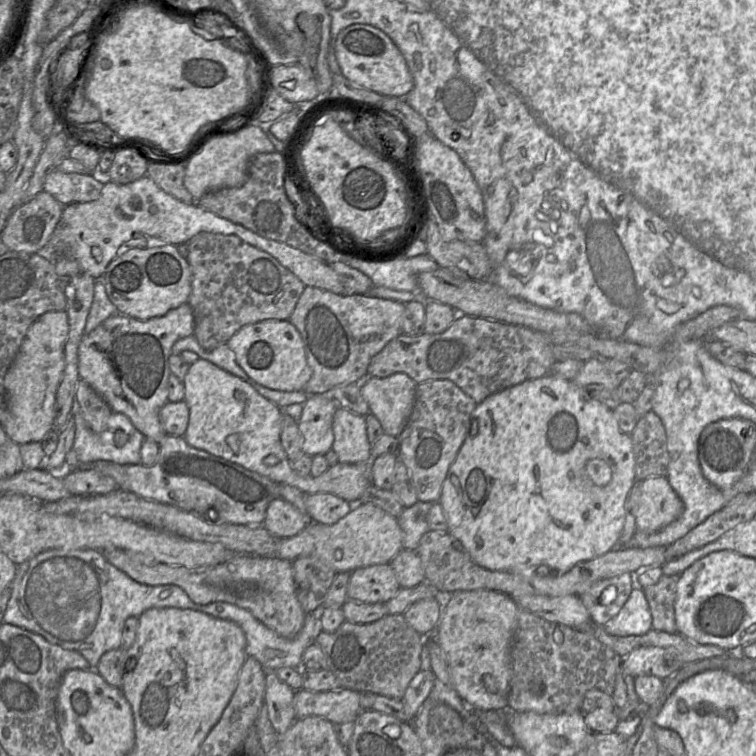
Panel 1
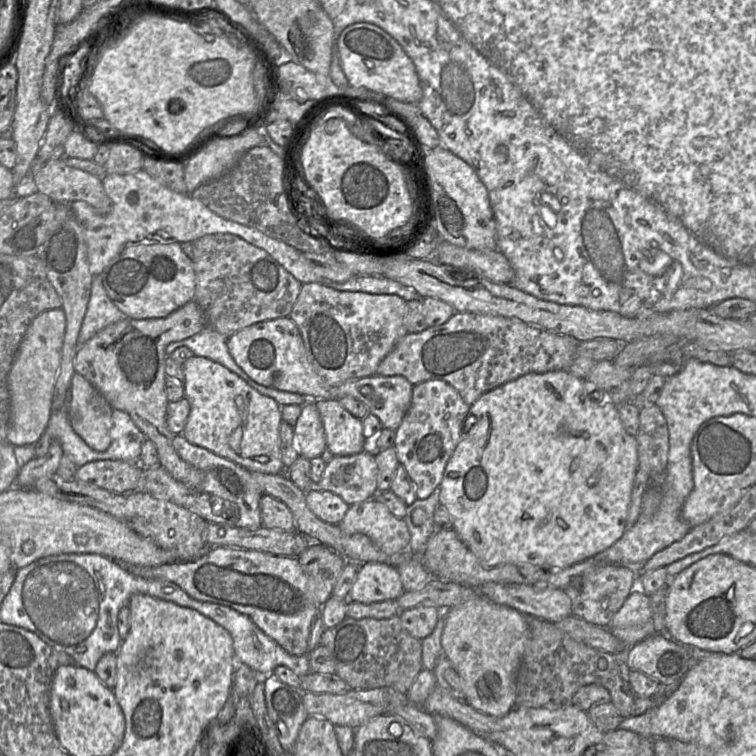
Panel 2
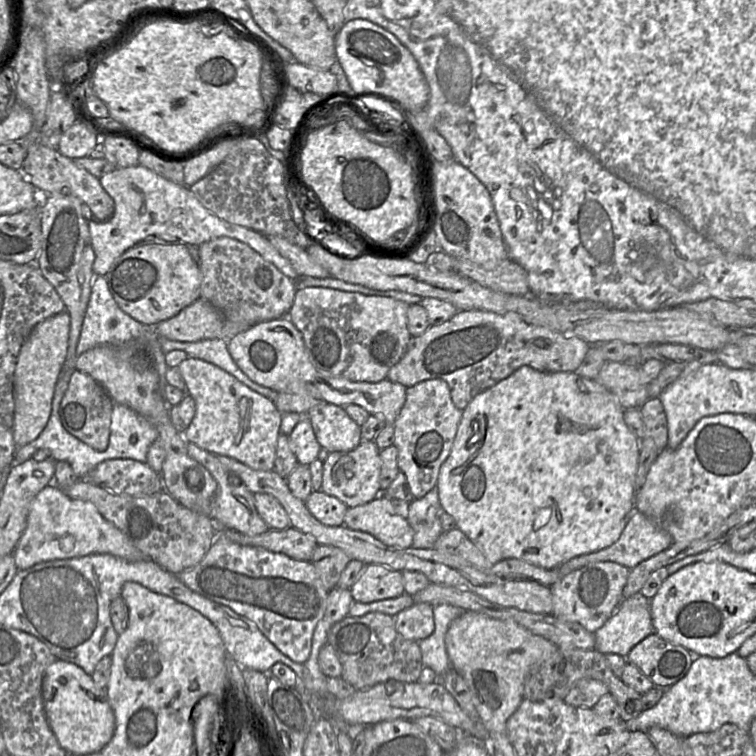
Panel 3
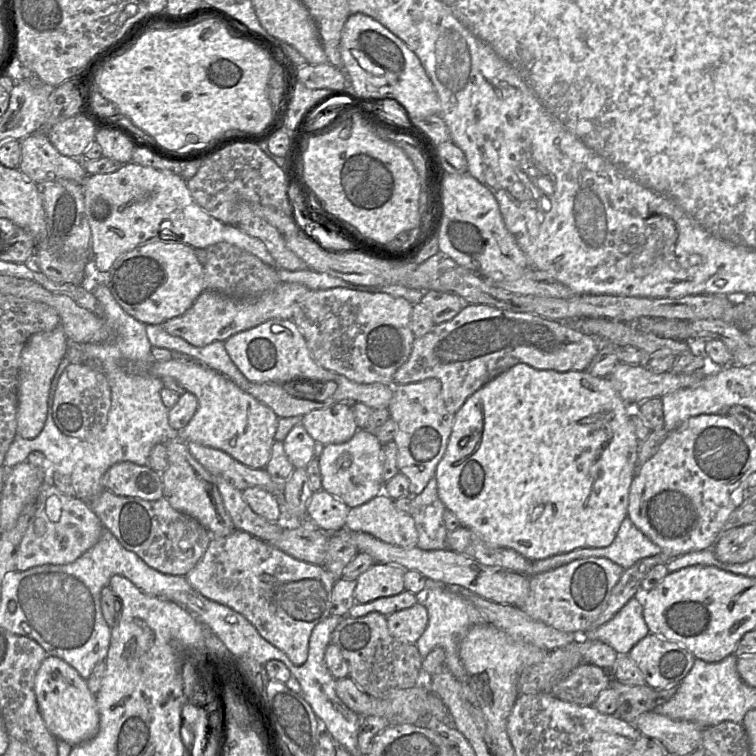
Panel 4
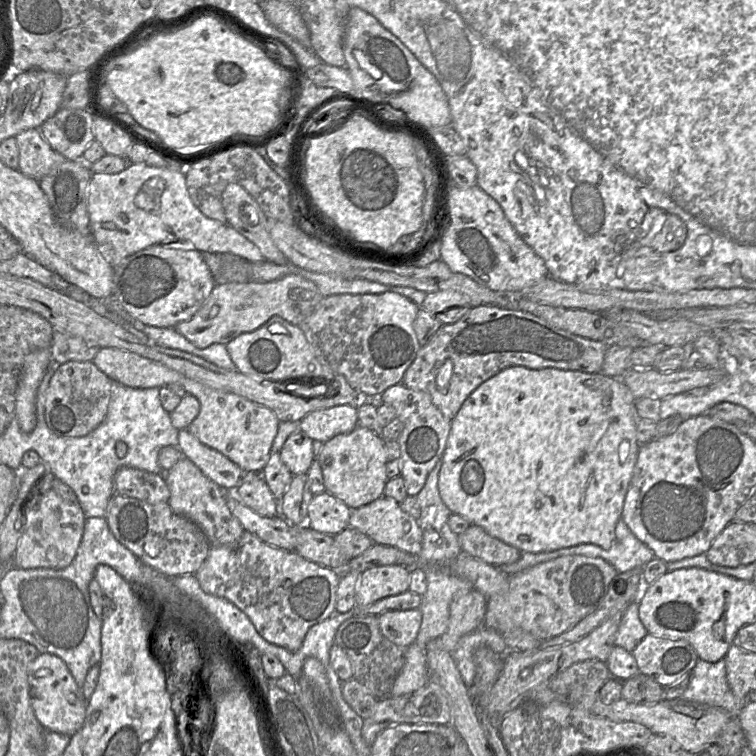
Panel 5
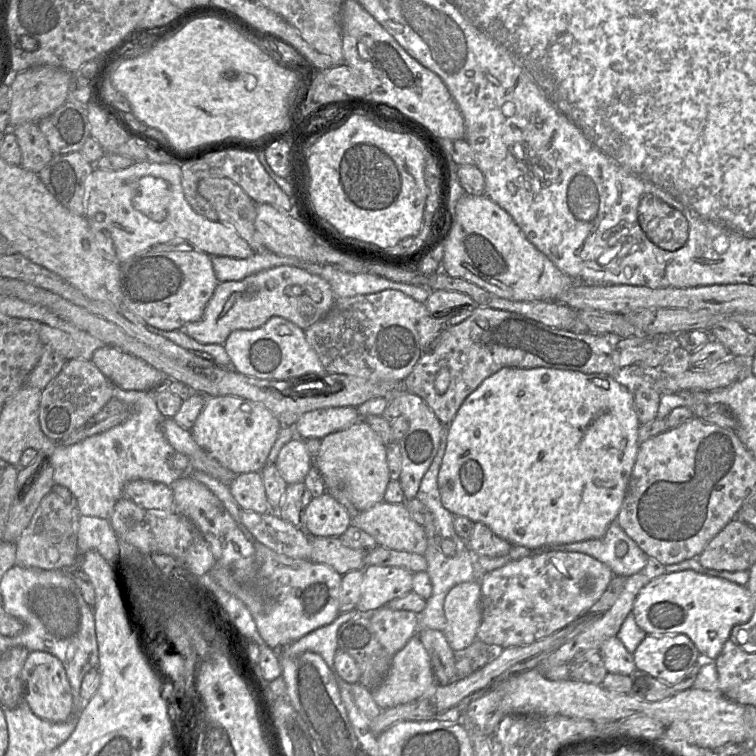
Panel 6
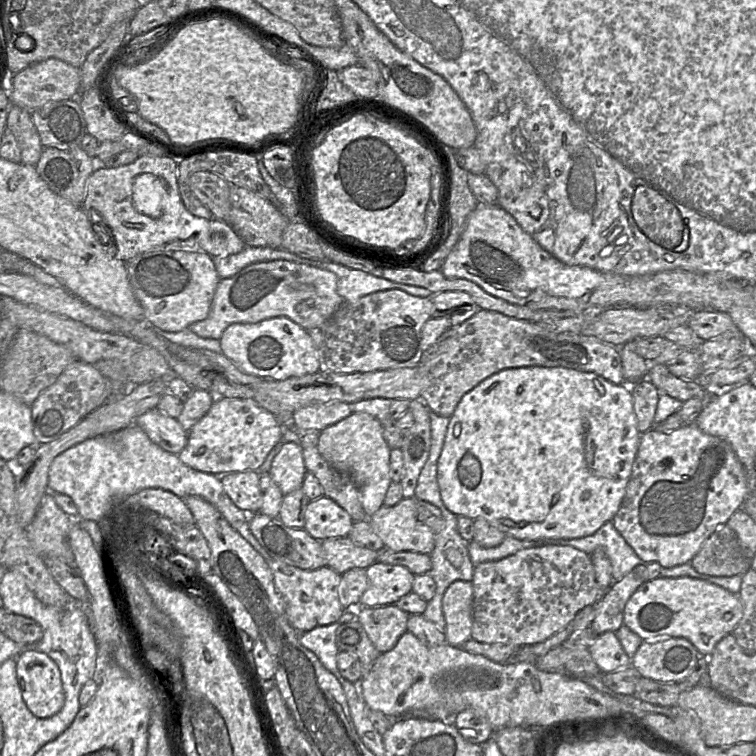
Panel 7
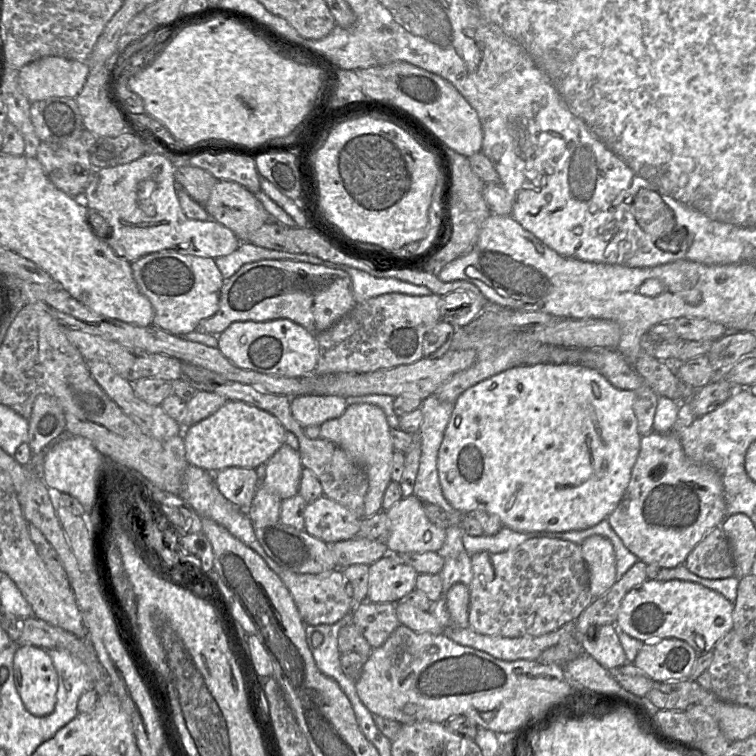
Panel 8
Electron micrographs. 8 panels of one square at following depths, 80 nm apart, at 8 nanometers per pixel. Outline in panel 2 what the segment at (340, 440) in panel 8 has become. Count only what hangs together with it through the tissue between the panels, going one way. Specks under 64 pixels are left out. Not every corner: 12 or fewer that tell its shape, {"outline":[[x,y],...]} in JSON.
{"outline":[[376,451],[334,456],[311,489],[351,506],[373,498]]}

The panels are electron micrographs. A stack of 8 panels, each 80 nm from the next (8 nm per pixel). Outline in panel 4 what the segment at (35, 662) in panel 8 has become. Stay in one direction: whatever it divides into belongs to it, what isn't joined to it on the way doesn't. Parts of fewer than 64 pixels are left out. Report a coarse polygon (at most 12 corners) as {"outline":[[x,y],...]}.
{"outline":[[47,656],[34,680],[49,732],[75,746],[99,730],[79,673]]}

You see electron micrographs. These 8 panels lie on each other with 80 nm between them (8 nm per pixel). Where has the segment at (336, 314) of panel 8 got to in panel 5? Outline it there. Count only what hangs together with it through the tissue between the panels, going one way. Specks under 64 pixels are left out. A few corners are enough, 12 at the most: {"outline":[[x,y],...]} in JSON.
{"outline":[[300,275],[271,282],[216,284],[193,317],[175,329],[196,347],[226,345],[273,316],[306,317]]}

